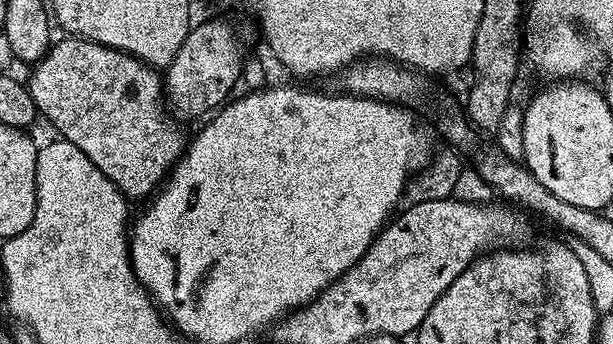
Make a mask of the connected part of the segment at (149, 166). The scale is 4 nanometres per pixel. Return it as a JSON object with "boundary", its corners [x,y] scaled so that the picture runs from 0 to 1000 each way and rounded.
{"boundary":[[[103,105],[98,122],[95,113],[77,160],[55,183],[52,203],[57,206],[42,230],[42,244],[54,279],[54,302],[69,340],[72,331],[90,363],[96,387],[91,392],[104,413],[126,419],[126,430],[132,430],[132,442],[139,442],[139,453],[184,523],[202,576],[245,578],[302,433],[294,358],[269,305],[269,238],[261,206],[201,145],[121,105]]]}

